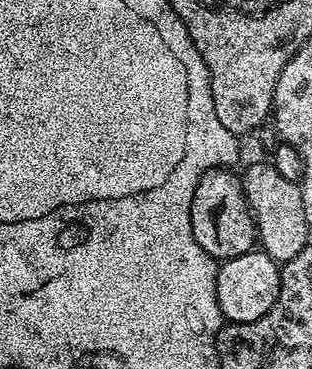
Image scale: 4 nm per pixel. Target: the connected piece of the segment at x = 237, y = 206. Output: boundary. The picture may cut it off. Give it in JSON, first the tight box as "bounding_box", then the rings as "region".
{"bounding_box":[191,166,258,262],"region":[[[222,166],[210,168],[203,178],[199,178],[199,186],[195,186],[195,194],[191,198],[191,230],[199,246],[203,246],[203,250],[218,262],[254,251],[258,243],[257,224],[245,201],[238,173]]]}

